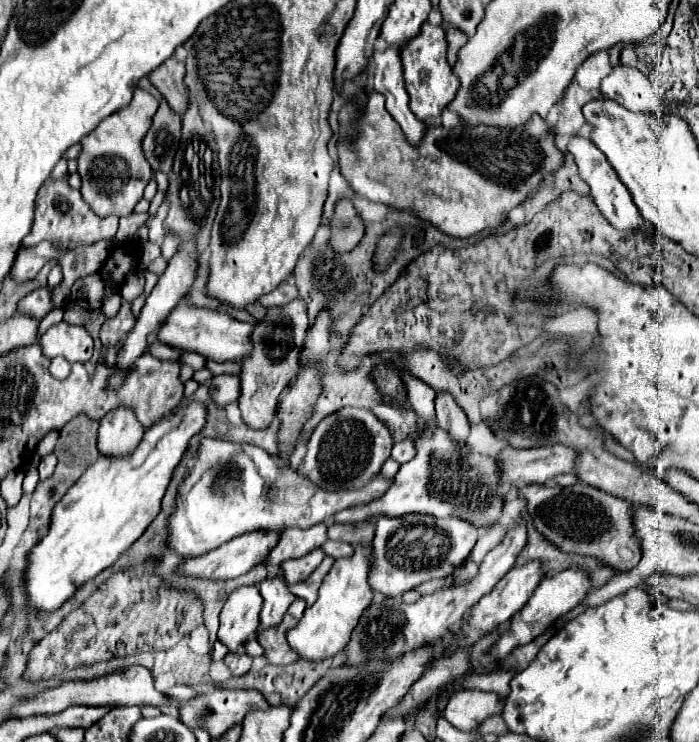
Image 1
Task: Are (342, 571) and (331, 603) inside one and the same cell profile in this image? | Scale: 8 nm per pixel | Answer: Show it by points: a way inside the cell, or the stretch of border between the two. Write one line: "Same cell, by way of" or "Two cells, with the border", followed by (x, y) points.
Same cell, by way of (338, 590)

